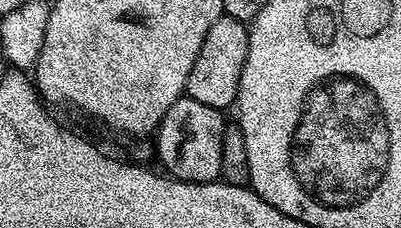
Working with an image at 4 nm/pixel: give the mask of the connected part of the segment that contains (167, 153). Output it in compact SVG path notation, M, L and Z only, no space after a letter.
M187 97L174 101L174 105L166 109L166 117L162 117L154 132L156 155L165 167L161 168L171 178L187 183L217 182L221 178L222 169L222 137L226 126L224 115L221 108L202 105L202 101Z

